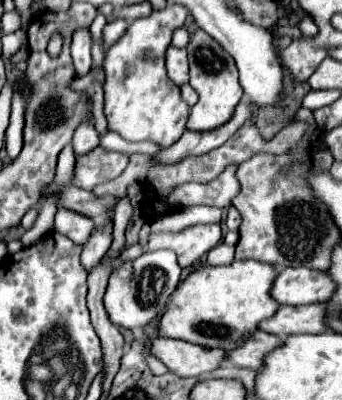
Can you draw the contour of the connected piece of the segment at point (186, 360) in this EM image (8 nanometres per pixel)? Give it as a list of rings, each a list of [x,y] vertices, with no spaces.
[[[172,338],[154,340],[150,354],[158,356],[174,374],[182,378],[208,374],[216,370],[226,358],[226,350],[200,348],[198,344],[190,344],[184,340],[172,340]]]

